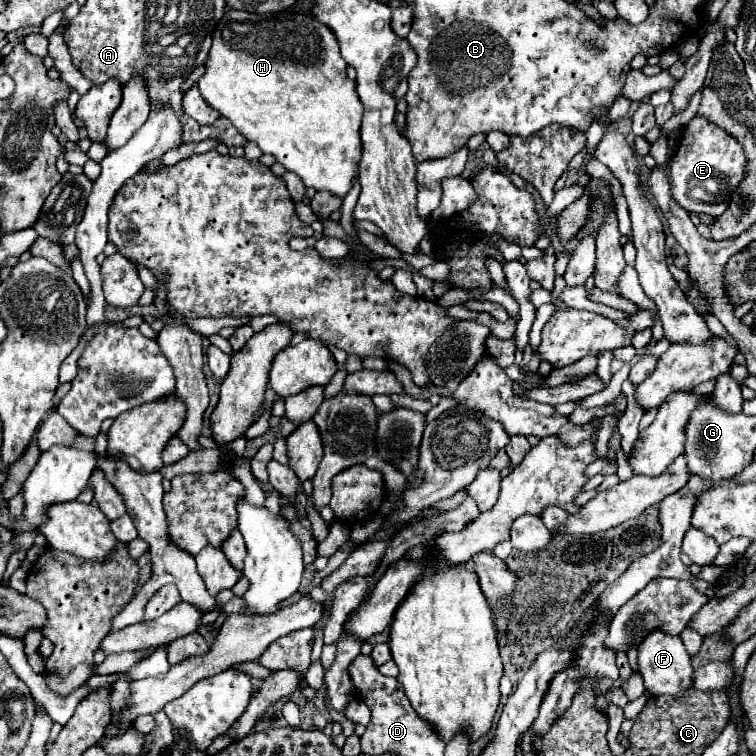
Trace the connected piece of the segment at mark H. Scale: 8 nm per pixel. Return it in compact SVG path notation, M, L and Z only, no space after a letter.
M226 9L212 33L212 47L204 67L206 73L198 83L204 101L230 119L238 133L256 143L262 153L274 155L276 161L282 163L286 171L296 173L306 187L346 197L362 157L362 103L356 95L354 81L346 77L346 61L342 59L338 41L328 27L310 15L294 11L264 17L248 11Z

